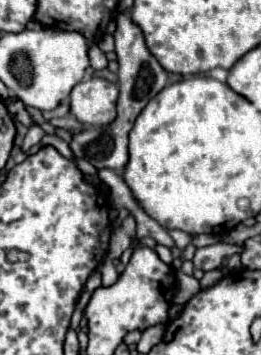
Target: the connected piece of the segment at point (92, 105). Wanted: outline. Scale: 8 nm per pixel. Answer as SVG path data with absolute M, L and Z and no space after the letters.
M90 78L74 86L70 110L84 126L106 126L116 116L118 86L104 78Z

